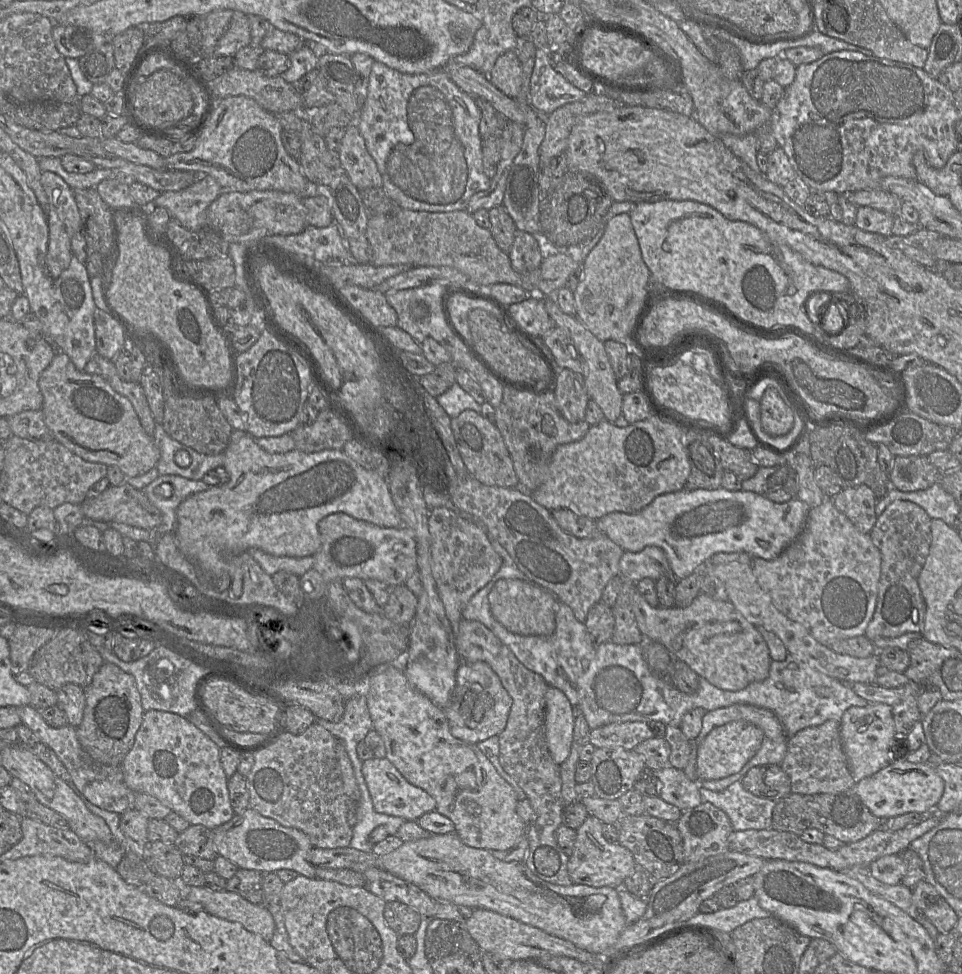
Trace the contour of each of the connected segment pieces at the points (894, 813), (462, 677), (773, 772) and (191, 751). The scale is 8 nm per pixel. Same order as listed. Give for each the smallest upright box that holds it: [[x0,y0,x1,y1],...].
[[855,760,944,820],[442,661,513,744],[741,764,792,802],[121,710,235,830]]

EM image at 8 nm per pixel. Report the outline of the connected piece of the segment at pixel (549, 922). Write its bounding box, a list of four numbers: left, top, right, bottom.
[377,833,628,957]

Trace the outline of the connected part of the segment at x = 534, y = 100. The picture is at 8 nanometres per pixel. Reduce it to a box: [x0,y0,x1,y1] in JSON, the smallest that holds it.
[529,47,588,116]

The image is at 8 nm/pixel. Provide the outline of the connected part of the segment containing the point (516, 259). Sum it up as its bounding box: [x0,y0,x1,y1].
[507,230,542,274]

